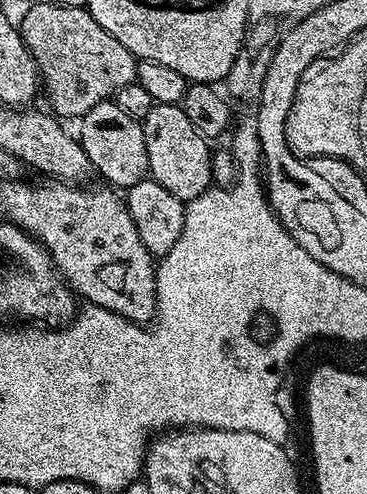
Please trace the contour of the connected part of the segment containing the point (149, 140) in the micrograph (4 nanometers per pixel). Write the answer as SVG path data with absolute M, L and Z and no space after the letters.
M155 104L149 110L149 118L142 120L145 134L145 150L149 154L147 167L150 179L155 180L169 194L184 202L197 198L205 189L212 187L211 148L212 145L197 130L179 104Z

